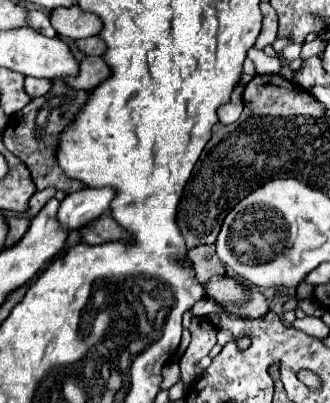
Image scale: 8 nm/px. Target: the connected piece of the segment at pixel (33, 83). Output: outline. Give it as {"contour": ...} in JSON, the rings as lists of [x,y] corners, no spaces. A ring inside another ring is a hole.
{"contour":[[[26,76],[24,88],[26,88],[26,92],[28,92],[32,98],[34,98],[34,96],[44,96],[44,94],[50,90],[50,80],[46,80],[46,78]]]}

